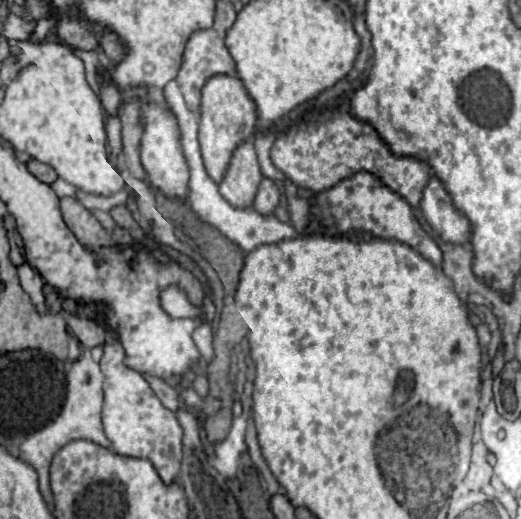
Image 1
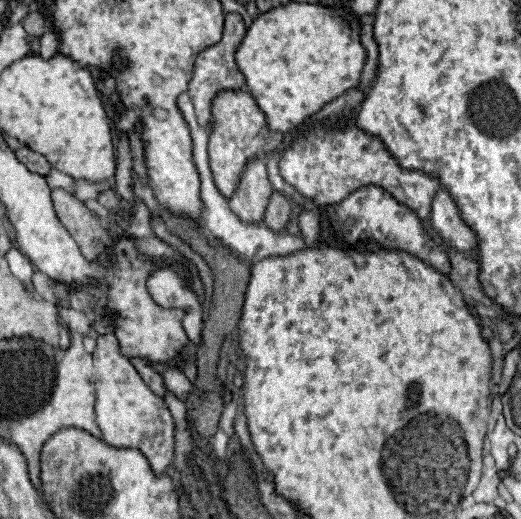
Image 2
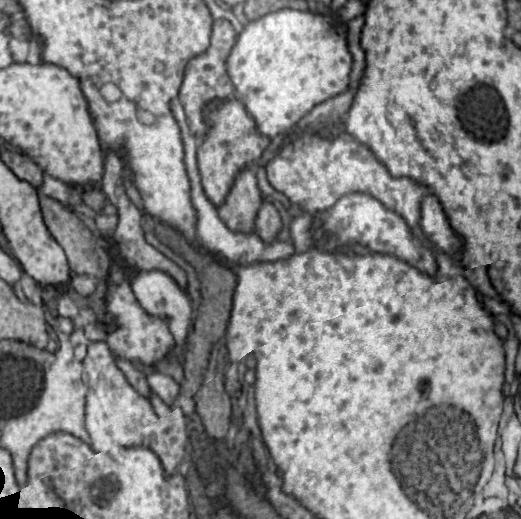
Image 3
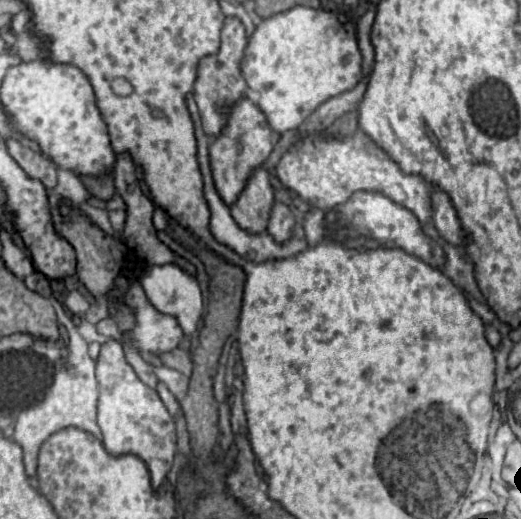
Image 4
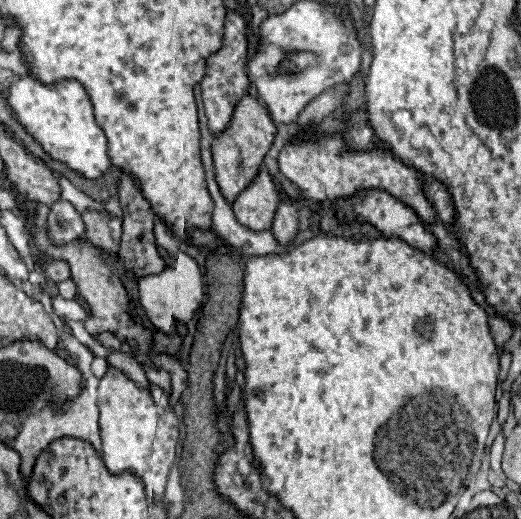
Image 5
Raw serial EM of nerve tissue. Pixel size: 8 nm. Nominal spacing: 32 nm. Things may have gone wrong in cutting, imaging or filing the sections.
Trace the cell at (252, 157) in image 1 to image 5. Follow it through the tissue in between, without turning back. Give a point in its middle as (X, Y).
(255, 208)

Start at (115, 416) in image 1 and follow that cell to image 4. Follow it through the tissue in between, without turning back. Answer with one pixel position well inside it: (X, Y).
(134, 421)

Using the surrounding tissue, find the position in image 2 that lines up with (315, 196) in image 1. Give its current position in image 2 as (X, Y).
(324, 208)

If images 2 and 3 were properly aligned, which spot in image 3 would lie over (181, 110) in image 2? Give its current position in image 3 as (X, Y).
(170, 115)

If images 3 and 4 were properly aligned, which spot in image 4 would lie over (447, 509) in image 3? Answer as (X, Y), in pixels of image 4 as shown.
(436, 514)

